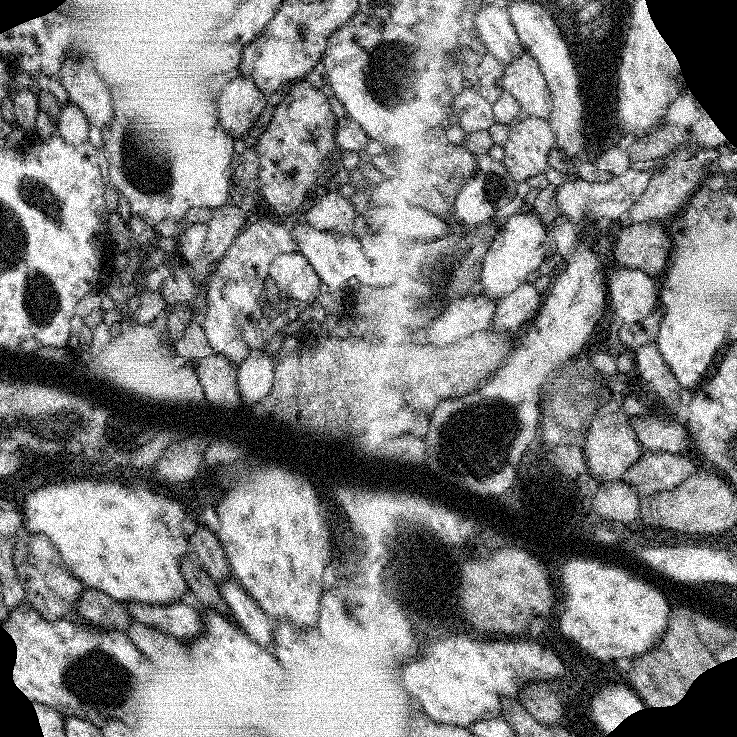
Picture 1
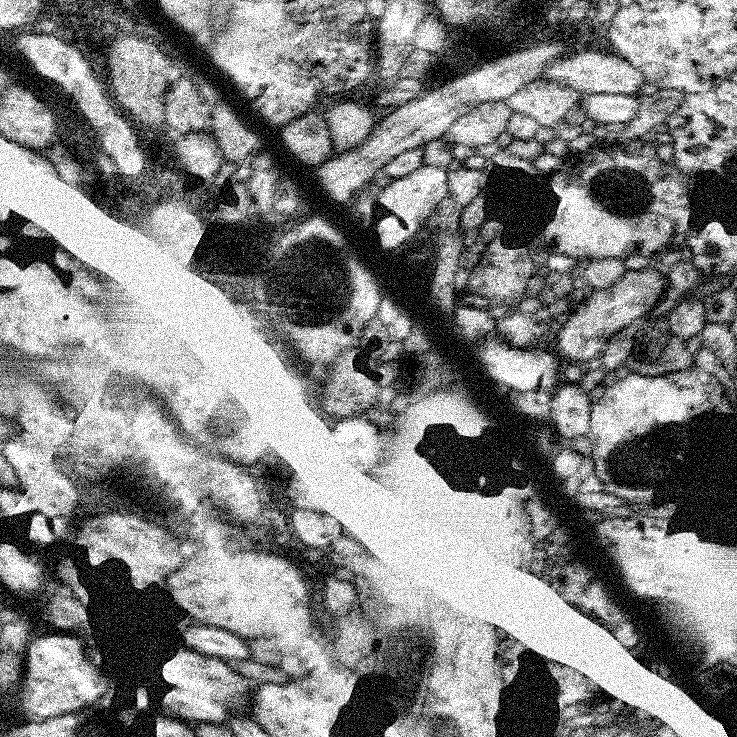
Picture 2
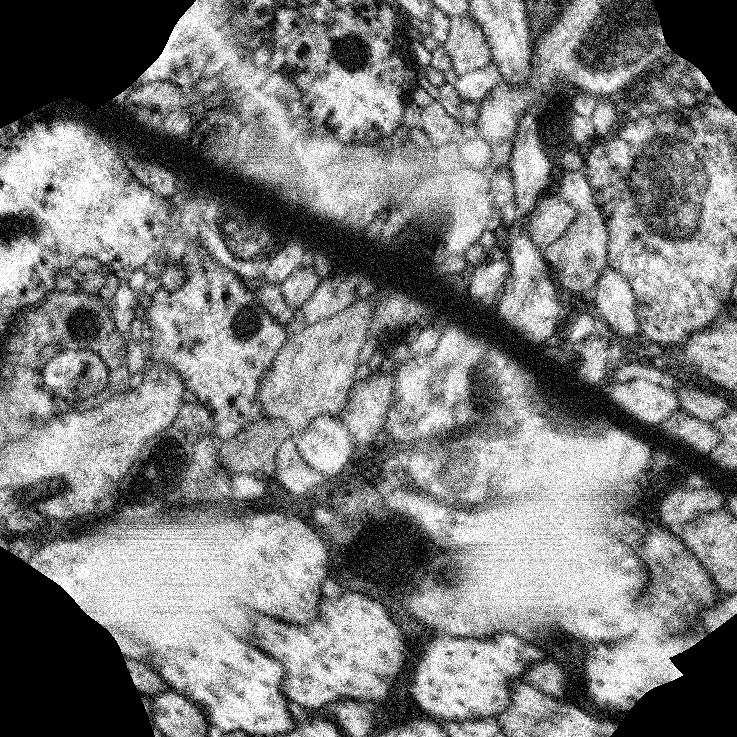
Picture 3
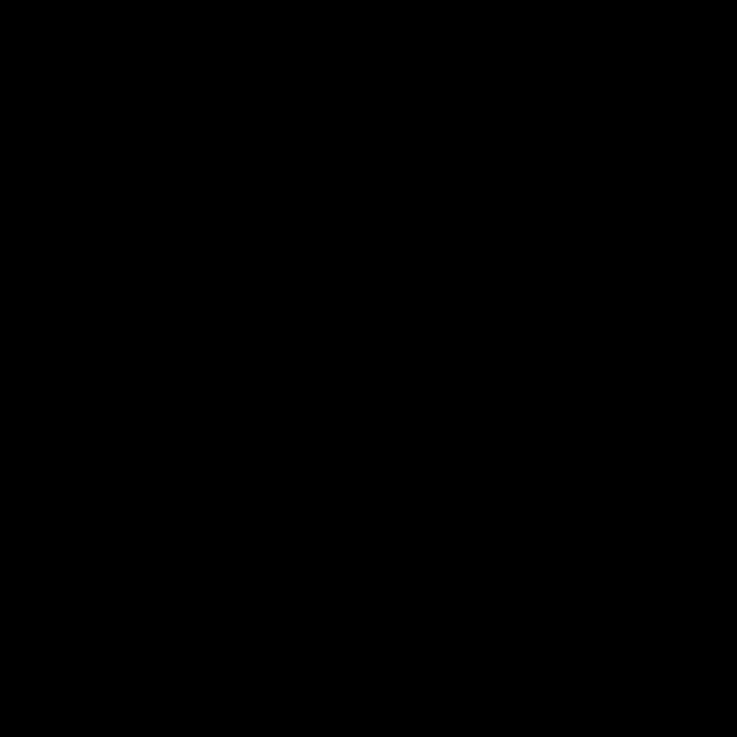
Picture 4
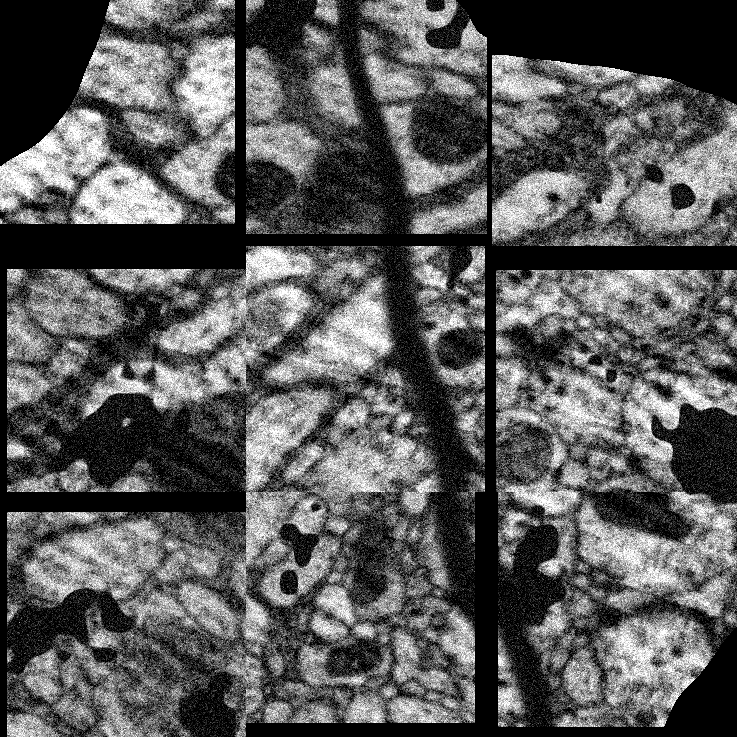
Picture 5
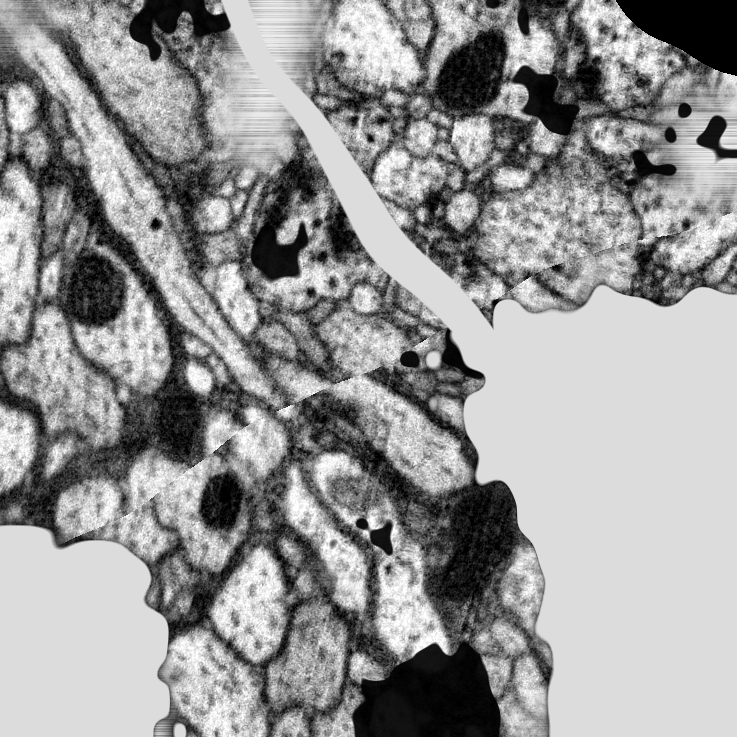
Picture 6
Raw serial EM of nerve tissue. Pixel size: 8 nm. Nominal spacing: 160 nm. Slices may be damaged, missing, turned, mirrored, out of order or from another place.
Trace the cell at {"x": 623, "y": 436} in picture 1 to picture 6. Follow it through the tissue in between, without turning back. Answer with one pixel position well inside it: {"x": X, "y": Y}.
{"x": 535, "y": 694}

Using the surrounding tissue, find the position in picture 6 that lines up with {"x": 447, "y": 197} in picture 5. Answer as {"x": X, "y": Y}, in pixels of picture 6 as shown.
{"x": 155, "y": 290}

